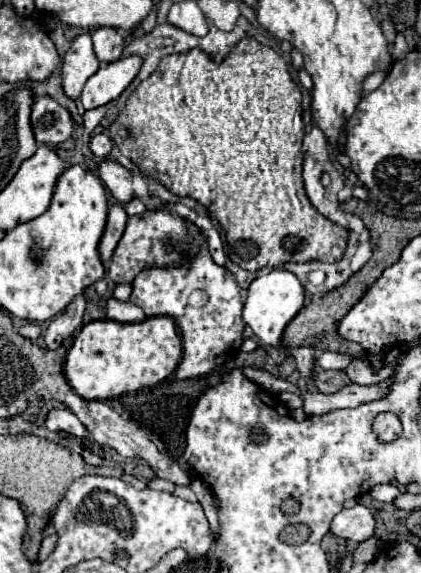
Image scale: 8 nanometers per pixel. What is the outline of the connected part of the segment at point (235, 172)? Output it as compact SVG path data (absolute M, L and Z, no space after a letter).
M245 37L243 41L239 41L231 53L221 61L215 63L211 57L207 57L207 53L203 53L201 49L191 49L187 53L179 53L179 55L167 55L161 59L157 71L147 77L145 81L139 83L139 87L129 95L125 109L119 113L119 117L115 119L113 127L109 127L109 133L117 133L119 127L127 127L129 135L119 141L119 151L129 157L141 171L141 175L159 181L163 187L167 187L173 195L177 197L191 197L195 201L199 201L203 207L207 203L207 209L213 211L211 207L215 205L215 219L219 221L221 229L225 231L227 243L229 243L229 259L247 269L247 271L257 271L263 269L267 265L275 267L275 265L283 265L287 261L297 261L297 263L305 263L305 261L325 261L325 263L335 263L343 257L345 247L347 247L347 239L349 239L349 231L333 221L329 221L327 217L323 217L309 201L305 187L303 187L303 177L301 177L301 167L303 167L303 135L305 135L305 125L301 121L301 89L293 83L287 63L281 55L277 55L273 49L263 47L261 43L257 43L253 37Z

